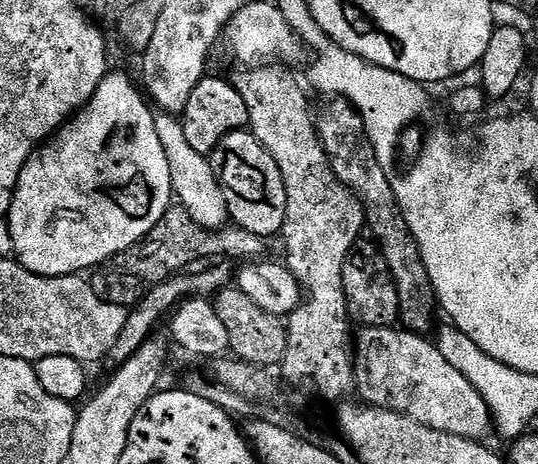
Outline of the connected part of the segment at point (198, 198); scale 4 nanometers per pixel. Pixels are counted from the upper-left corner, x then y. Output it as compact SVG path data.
M162 112L153 119L154 128L158 133L158 140L166 153L166 163L170 169L170 188L175 199L180 201L181 209L190 214L190 218L207 230L217 230L220 226L218 222L219 214L225 211L226 205L222 195L216 192L216 179L211 163L207 155L198 154L182 139L183 128L181 121L177 117L169 116Z

